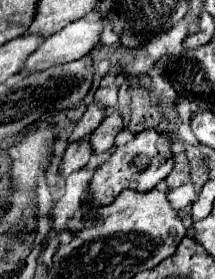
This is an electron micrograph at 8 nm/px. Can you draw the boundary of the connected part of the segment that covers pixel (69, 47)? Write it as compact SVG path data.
M80 18L68 24L40 44L40 48L26 60L24 72L38 72L56 64L80 60L82 56L98 48L102 30L102 20L90 22L86 18Z

